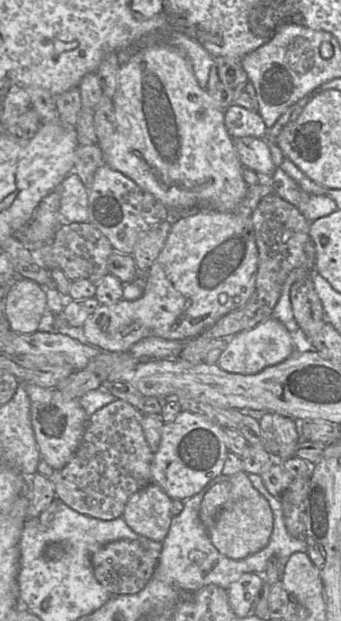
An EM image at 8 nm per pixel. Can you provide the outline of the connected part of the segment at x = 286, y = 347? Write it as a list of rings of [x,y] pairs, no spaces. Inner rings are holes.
[[[270,317],[252,329],[232,336],[222,351],[217,365],[224,371],[243,375],[256,374],[266,367],[277,365],[295,352],[295,337],[277,319]]]

